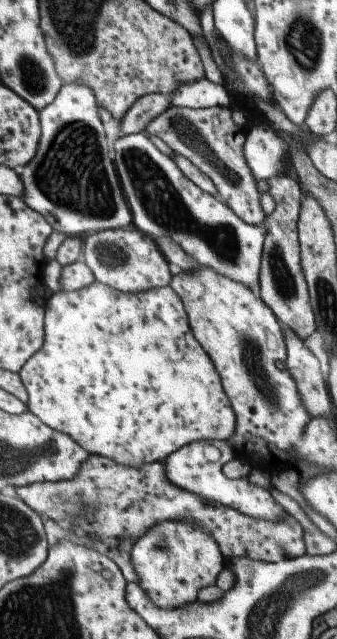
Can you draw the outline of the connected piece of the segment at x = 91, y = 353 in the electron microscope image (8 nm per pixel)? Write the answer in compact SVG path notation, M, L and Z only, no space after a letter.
M95 281L95 284L83 290L68 291L63 289L57 294L51 294L46 310L46 337L43 348L35 353L27 364L21 369L21 380L29 393L27 406L29 411L46 422L51 428L69 434L75 442L79 442L91 455L105 456L115 460L117 464L141 468L143 464L153 464L169 458L171 454L191 445L199 440L230 440L237 430L237 414L231 406L231 398L223 386L223 380L215 362L211 360L207 350L195 338L194 330L190 324L190 315L187 314L183 299L171 285L151 289L142 293L124 293L112 286Z

